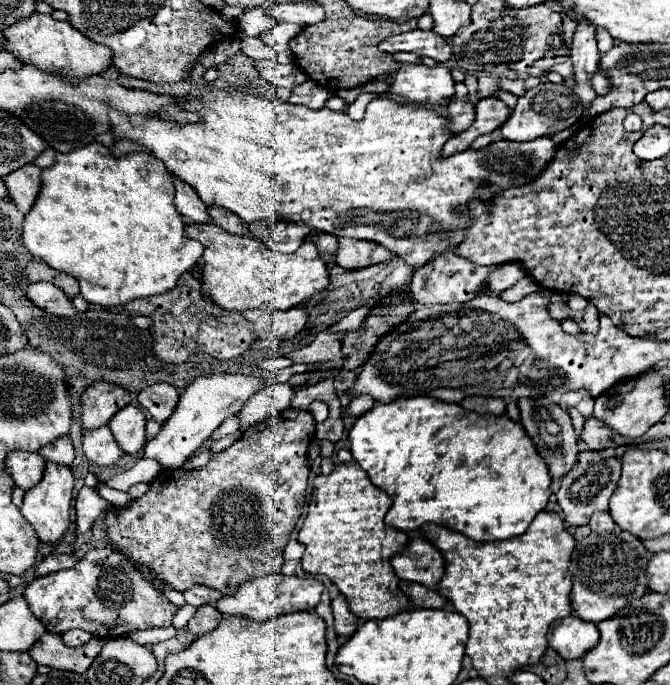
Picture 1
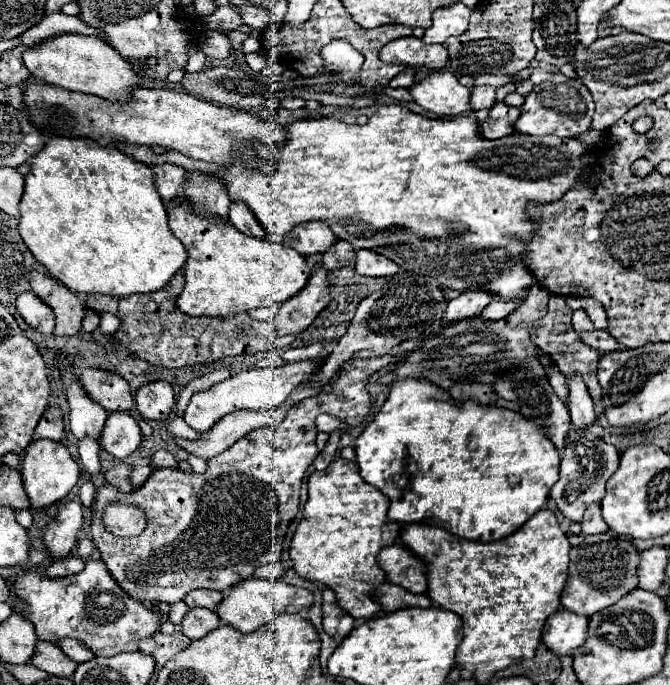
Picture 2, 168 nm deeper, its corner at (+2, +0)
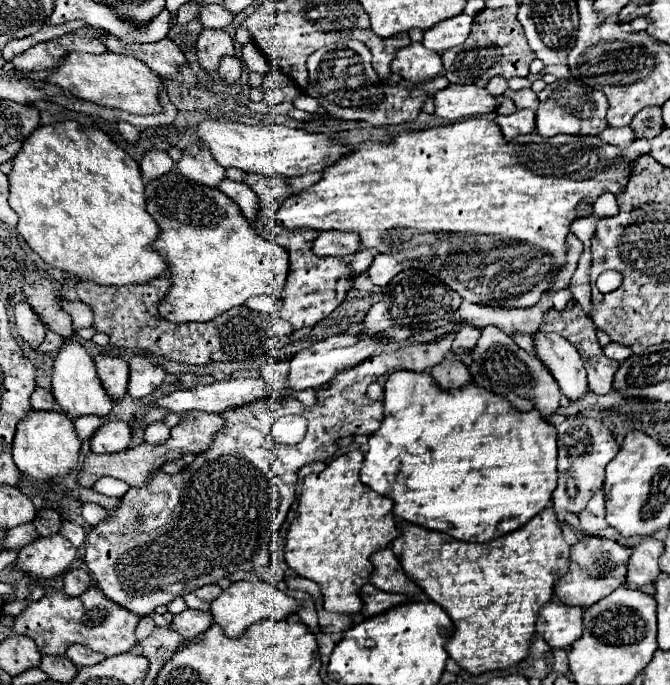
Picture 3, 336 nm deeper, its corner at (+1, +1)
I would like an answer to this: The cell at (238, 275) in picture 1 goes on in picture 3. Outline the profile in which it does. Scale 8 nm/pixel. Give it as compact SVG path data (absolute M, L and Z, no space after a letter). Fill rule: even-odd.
M172 170L146 182L146 200L146 212L160 226L152 248L166 260L172 280L170 290L158 304L162 318L178 324L208 322L234 306L242 306L250 296L280 296L288 278L288 252L256 234L224 192L194 184ZM172 216L186 216L186 222Z

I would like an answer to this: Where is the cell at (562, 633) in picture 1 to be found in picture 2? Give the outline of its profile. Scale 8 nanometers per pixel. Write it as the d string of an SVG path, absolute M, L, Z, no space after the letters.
M571 611L551 615L543 627L543 643L555 655L573 655L587 641L589 619Z

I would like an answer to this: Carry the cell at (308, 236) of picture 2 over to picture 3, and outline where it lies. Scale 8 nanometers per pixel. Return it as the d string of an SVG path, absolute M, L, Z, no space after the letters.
M328 230L320 232L320 236L314 242L314 252L318 256L352 256L358 250L362 250L362 242L358 234L352 232L338 232L338 230Z

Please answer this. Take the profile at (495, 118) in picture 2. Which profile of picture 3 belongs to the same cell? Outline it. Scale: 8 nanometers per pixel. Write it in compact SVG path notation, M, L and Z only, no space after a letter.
M516 110L510 116L496 116L494 122L500 126L504 138L512 140L514 136L530 134L536 130L536 112L534 110Z

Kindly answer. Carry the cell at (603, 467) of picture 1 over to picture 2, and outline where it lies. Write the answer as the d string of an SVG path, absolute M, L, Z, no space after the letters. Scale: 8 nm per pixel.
M571 429L567 437L567 445L563 449L563 461L561 461L561 473L559 481L551 489L551 497L557 503L557 509L569 519L581 523L585 509L591 503L601 503L605 495L605 487L609 477L619 467L619 453L613 445L607 445L603 439L591 435L587 429Z

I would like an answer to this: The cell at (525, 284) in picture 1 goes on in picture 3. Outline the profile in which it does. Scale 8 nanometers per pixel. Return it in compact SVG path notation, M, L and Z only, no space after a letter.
M464 326L458 334L456 334L456 338L454 338L454 342L452 342L452 352L456 352L458 348L460 350L472 350L474 348L474 344L476 344L476 340L480 338L480 328L474 328L474 326Z

